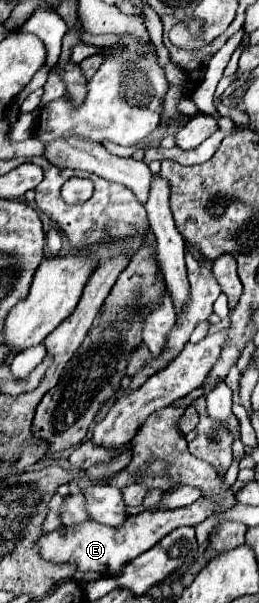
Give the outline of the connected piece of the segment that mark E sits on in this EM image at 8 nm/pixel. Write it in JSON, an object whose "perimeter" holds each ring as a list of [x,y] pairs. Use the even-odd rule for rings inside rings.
{"perimeter":[[[197,500],[191,506],[177,508],[177,510],[145,510],[137,516],[129,516],[121,526],[105,526],[93,520],[75,526],[61,526],[53,532],[47,532],[37,540],[39,556],[53,564],[75,564],[79,572],[97,572],[101,576],[115,578],[119,570],[137,558],[139,554],[153,548],[161,538],[165,538],[173,528],[179,526],[197,526],[201,524],[213,510],[215,504],[211,500]]]}

